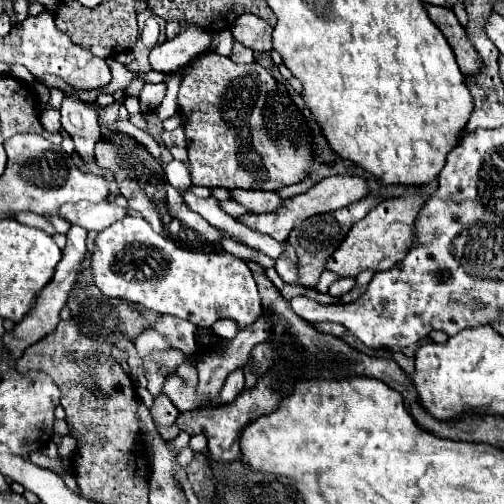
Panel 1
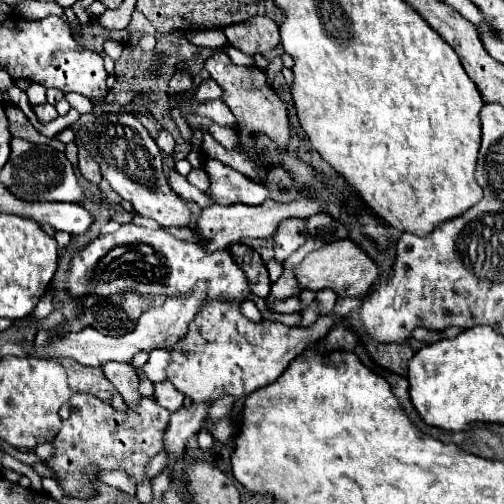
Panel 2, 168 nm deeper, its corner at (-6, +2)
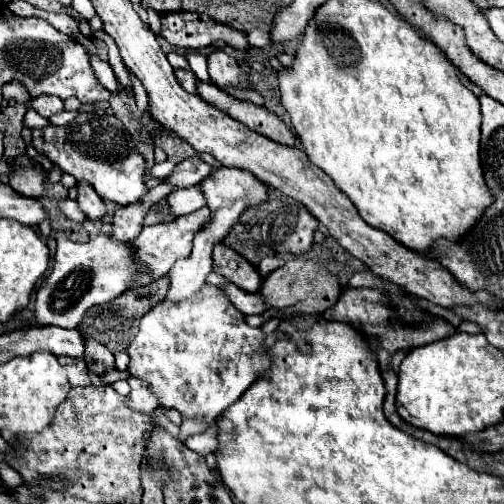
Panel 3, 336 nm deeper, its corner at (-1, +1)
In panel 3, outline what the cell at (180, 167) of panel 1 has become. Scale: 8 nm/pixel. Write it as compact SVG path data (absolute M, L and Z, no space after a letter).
M165 161L165 163L157 163L157 165L153 165L153 169L151 169L151 175L153 177L157 177L157 179L165 179L165 177L169 177L171 175L171 171L175 169L175 163L173 161Z

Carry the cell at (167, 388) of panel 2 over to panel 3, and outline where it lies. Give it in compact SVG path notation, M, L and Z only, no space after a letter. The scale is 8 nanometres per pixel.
M131 377L127 381L131 385L129 405L141 413L153 413L159 407L159 397L151 393L151 387L143 379L137 379L137 377Z

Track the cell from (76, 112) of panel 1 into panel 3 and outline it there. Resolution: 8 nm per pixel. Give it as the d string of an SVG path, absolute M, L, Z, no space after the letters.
M79 181L77 183L77 203L79 209L89 217L89 219L103 219L105 217L105 203L103 199L97 195L97 191L93 189L91 183Z

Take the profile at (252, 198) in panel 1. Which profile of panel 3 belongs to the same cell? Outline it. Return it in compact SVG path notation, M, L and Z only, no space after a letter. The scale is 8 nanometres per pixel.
M199 185L173 191L173 193L169 195L167 203L169 203L169 209L171 209L175 215L187 215L187 213L197 211L197 209L201 209L201 207L207 205L205 195L203 195L203 191L201 191Z

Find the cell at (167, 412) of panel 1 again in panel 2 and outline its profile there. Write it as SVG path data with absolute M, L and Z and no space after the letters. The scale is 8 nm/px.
M72 394L70 418L62 422L54 444L54 458L46 460L46 468L52 470L62 484L58 484L64 496L92 498L96 492L94 480L106 470L124 470L138 486L146 480L148 462L162 450L162 434L168 426L170 412L156 404L154 398L142 398L136 406L116 410L112 404L92 394Z

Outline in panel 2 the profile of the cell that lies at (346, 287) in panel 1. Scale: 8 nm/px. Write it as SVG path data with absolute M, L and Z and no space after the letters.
M320 290L320 292L316 294L316 302L318 302L320 308L328 310L328 308L334 306L334 302L336 302L336 294L334 294L332 290Z

